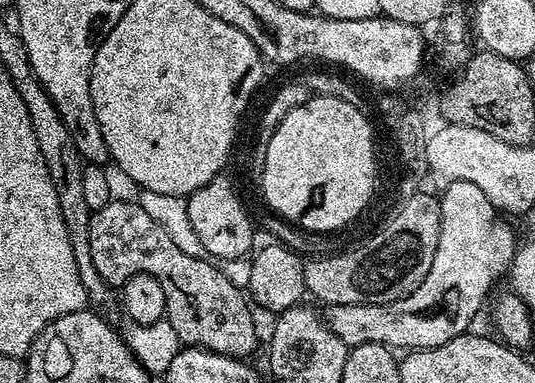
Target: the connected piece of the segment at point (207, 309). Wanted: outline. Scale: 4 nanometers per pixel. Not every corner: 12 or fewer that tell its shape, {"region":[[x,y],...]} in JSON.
{"region":[[136,201],[93,211],[107,284],[155,276],[182,347],[248,359],[254,307]]}

